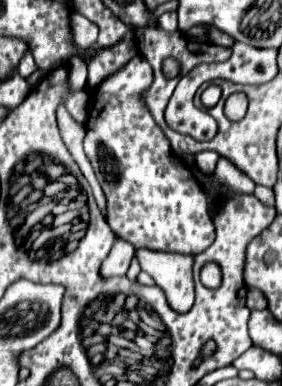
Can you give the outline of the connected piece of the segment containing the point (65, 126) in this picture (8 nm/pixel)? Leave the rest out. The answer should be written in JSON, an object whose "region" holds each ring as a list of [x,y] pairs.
{"region":[[[63,105],[58,107],[56,114],[61,136],[63,136],[63,140],[65,140],[67,148],[69,148],[69,152],[73,154],[75,162],[79,164],[81,172],[83,172],[85,178],[89,180],[99,210],[103,212],[103,216],[107,216],[107,198],[105,198],[103,188],[101,188],[101,184],[99,184],[99,180],[97,180],[97,176],[95,176],[95,172],[93,172],[93,168],[91,168],[91,162],[89,162],[89,158],[87,158],[87,154],[85,154],[85,150],[83,150],[83,138],[85,138],[86,131],[85,126],[77,124],[77,122],[69,116],[69,112],[63,108]]]}

